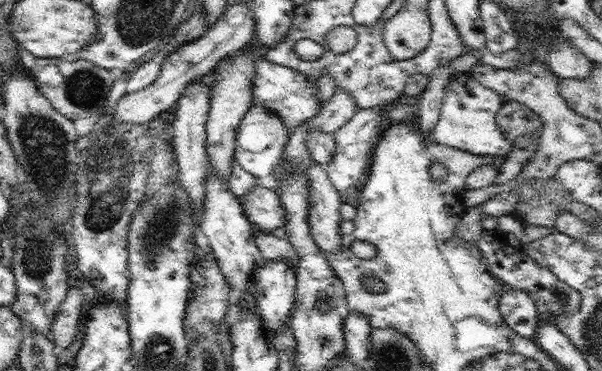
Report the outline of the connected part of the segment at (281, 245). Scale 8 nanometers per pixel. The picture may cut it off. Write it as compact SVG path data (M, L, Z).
M257 229L255 234L257 234L254 235L257 247L266 262L278 261L281 264L296 266L300 255L287 239L276 238L274 234L260 232Z

